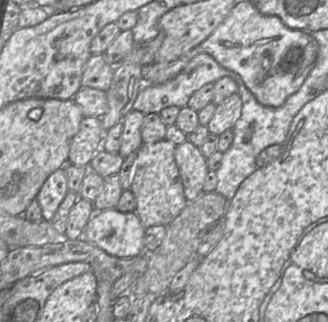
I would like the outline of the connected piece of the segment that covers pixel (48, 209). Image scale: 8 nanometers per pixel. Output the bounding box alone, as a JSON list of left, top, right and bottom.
[36,168,68,220]

